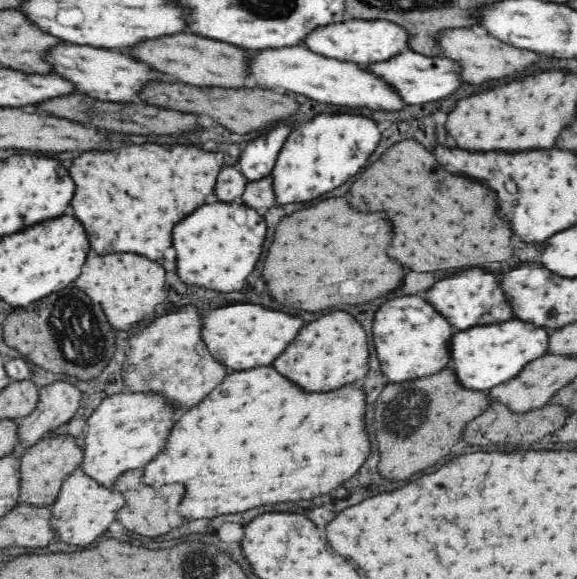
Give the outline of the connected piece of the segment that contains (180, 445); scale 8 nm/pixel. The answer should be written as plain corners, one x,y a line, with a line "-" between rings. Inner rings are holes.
273,368
229,374
201,404
187,410
173,424
165,448
157,460
145,466
145,476
161,484
183,484
185,496
179,502
179,516
185,520
217,518
245,512
277,502
311,500
349,480
369,456
369,442
363,428
365,398
359,388
341,388
325,394
305,394
283,380

